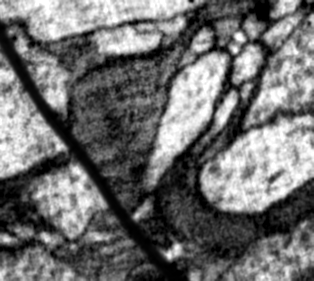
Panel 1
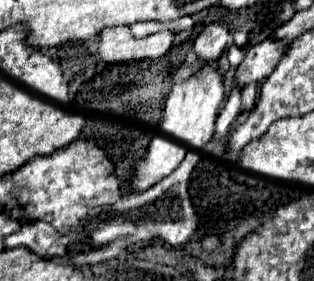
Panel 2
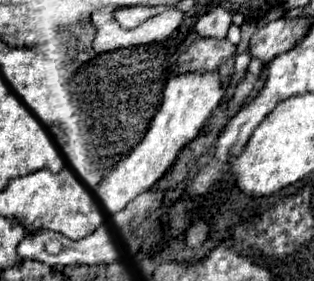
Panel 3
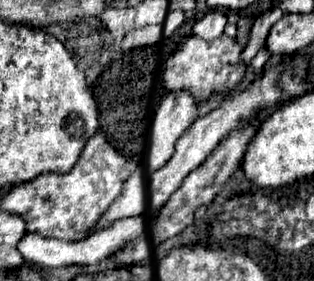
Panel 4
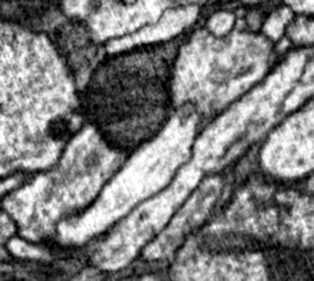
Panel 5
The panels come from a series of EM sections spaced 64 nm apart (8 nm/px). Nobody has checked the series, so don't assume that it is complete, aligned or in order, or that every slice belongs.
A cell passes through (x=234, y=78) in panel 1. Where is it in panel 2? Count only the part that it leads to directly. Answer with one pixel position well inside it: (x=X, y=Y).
(x=261, y=61)

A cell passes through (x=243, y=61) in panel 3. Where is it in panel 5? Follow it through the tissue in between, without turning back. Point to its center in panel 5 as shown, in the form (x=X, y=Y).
(x=278, y=20)

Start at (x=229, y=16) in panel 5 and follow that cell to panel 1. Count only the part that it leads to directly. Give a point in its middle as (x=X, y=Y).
(x=204, y=41)

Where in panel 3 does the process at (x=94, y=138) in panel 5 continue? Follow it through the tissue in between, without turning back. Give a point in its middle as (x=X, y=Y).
(x=73, y=203)

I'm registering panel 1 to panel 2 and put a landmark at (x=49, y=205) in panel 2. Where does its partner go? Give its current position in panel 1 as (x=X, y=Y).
(x=55, y=207)

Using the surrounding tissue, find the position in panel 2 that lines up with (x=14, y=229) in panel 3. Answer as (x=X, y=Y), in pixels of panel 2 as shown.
(x=7, y=219)

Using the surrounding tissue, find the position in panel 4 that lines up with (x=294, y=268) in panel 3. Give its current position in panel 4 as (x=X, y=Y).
(x=300, y=268)

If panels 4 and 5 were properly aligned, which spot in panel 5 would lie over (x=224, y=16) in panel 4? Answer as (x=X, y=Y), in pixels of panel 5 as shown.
(x=232, y=16)

